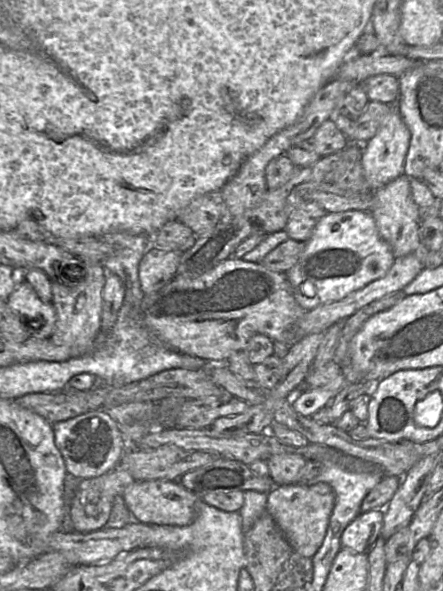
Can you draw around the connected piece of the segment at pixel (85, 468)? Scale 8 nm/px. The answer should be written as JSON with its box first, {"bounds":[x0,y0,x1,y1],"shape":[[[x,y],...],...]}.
{"bounds":[53,410,127,478],"shape":[[[91,410],[82,415],[53,424],[55,445],[67,471],[73,478],[101,476],[119,463],[127,445],[117,422],[103,410]]]}

